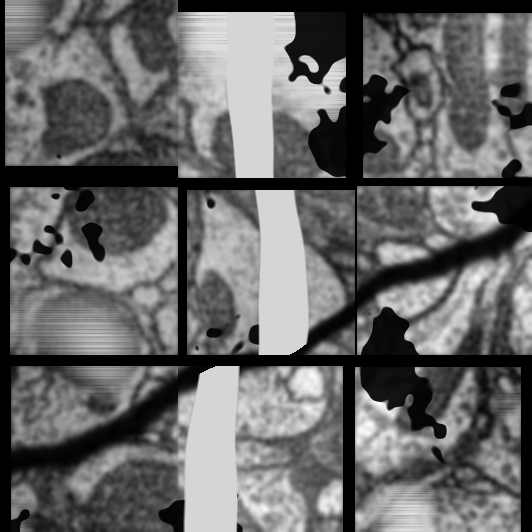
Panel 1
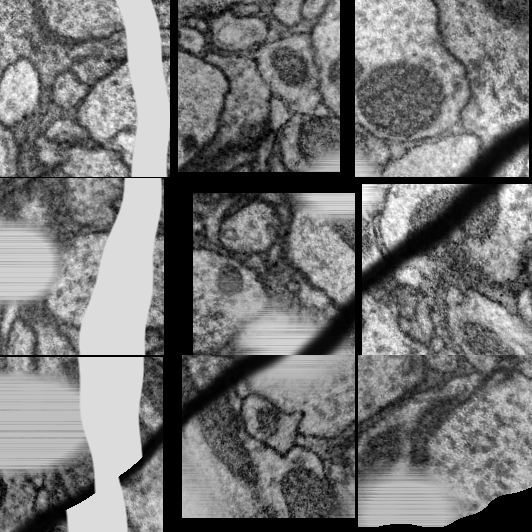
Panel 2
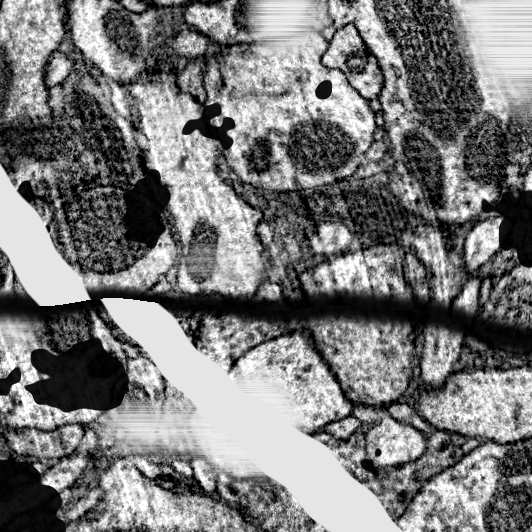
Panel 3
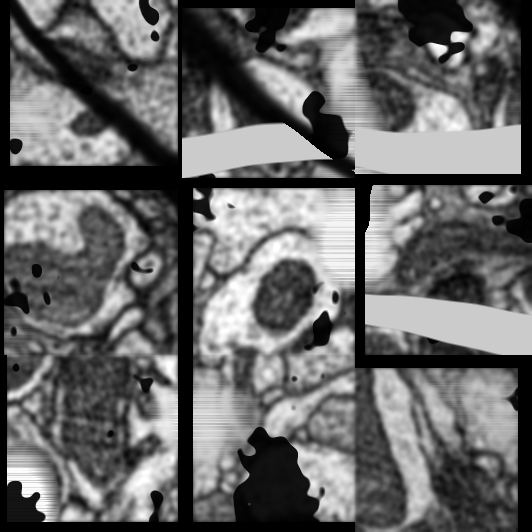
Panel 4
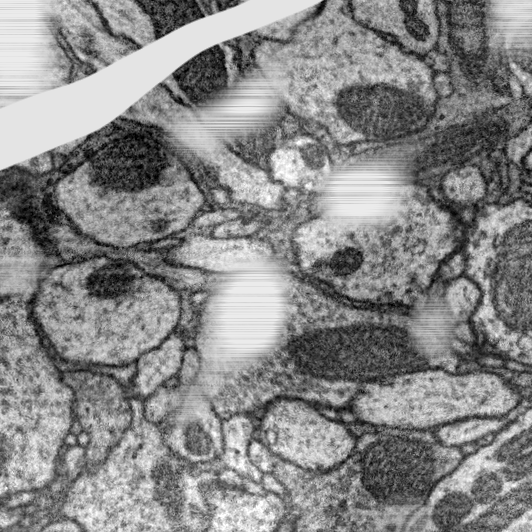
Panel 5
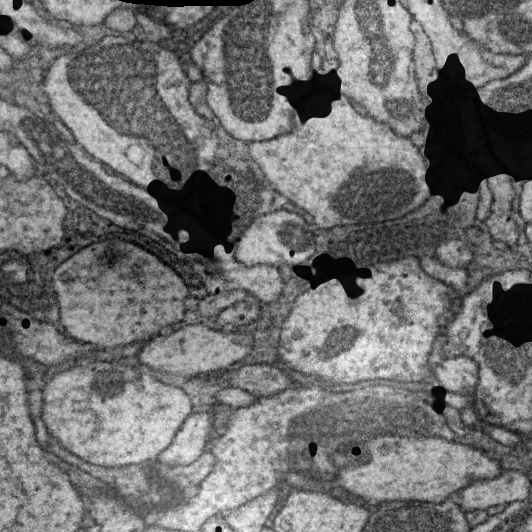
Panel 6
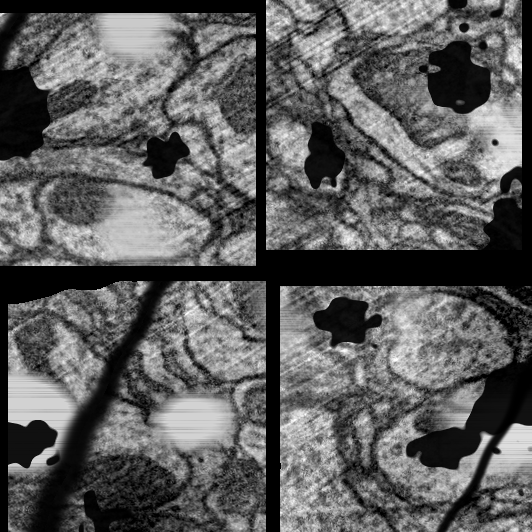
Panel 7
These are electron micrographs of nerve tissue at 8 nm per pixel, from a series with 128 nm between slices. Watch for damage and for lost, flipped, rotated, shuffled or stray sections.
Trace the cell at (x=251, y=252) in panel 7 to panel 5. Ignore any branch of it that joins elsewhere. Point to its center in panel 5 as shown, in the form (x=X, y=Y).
(x=469, y=431)

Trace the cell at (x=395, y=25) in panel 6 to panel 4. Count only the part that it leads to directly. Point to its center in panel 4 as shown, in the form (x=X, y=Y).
(x=155, y=440)

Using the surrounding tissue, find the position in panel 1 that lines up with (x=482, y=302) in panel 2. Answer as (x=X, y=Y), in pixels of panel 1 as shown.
(x=119, y=52)

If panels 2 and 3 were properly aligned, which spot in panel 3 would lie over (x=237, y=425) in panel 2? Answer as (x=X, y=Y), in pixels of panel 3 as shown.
(x=384, y=88)

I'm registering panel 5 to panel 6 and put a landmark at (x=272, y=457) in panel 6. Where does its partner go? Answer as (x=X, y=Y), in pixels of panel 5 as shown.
(x=268, y=368)

